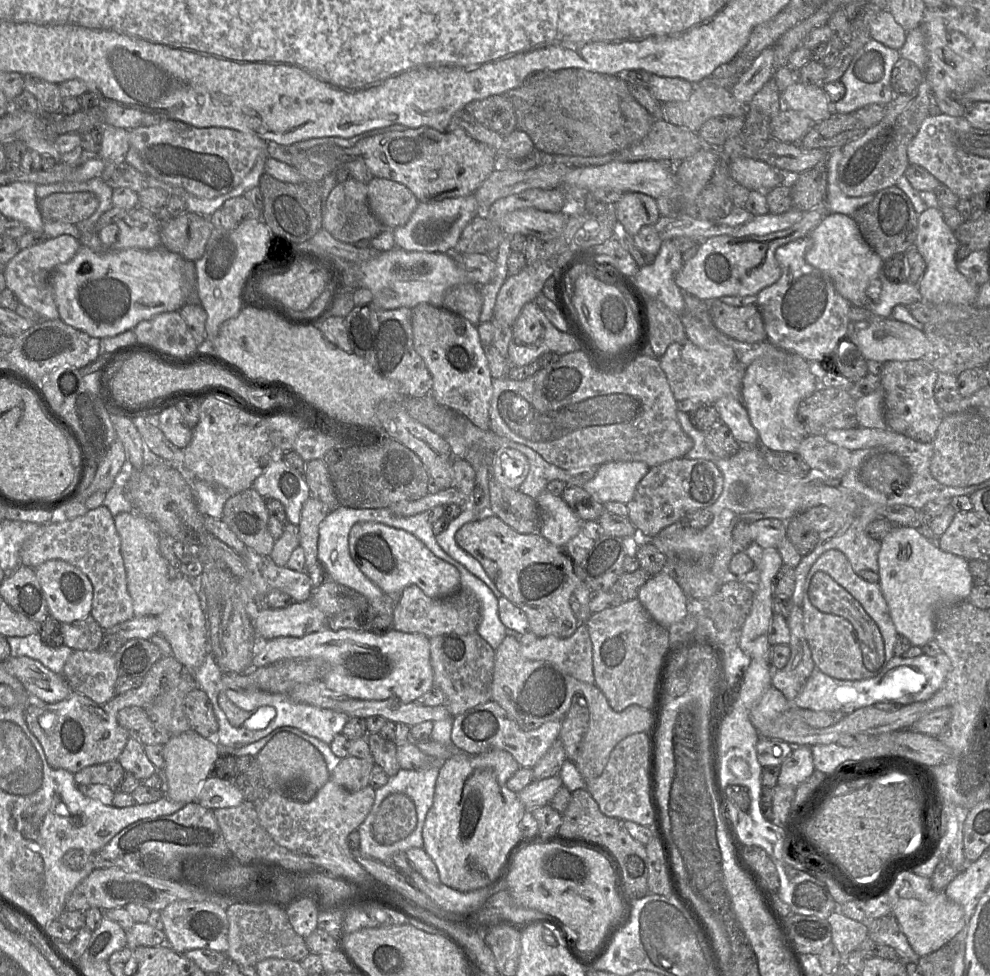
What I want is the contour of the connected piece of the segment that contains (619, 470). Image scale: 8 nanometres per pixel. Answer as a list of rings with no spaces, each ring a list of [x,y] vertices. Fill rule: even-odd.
[[[640,461],[607,462],[583,488],[599,503],[617,501],[627,504],[650,467]]]

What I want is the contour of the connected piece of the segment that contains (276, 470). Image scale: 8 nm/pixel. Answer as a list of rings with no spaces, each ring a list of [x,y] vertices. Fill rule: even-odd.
[[[274,455],[267,469],[252,484],[263,498],[275,498],[285,507],[289,523],[298,526],[301,511],[311,496],[304,475],[289,467],[280,455]]]

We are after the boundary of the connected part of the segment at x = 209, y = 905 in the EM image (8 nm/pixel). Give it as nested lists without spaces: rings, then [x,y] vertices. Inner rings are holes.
[[[174,901],[167,905],[161,913],[166,943],[177,953],[192,949],[207,948],[226,953],[229,947],[229,923],[226,909],[210,901]]]

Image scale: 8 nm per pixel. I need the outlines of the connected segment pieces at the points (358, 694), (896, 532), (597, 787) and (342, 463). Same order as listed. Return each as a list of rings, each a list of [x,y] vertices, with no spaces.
[[[328,626],[303,637],[258,638],[258,648],[252,660],[253,668],[279,661],[322,661],[327,665],[323,681],[337,694],[362,700],[396,699],[415,702],[433,687],[430,662],[430,638],[421,633],[392,630],[386,634],[358,632],[351,629],[331,630]]]
[[[895,526],[882,540],[878,556],[880,588],[889,607],[890,616],[899,636],[906,637],[912,646],[922,648],[934,639],[935,614],[937,611],[969,600],[973,581],[967,560],[944,552],[938,545],[919,533],[915,528]]]
[[[647,733],[631,734],[614,747],[602,774],[593,780],[586,781],[586,789],[597,802],[603,814],[651,827],[653,811],[649,795],[649,757]]]
[[[393,438],[374,448],[348,447],[343,457],[328,470],[336,497],[341,506],[355,509],[386,508],[400,501],[415,501],[428,492],[429,474],[421,459],[409,448]]]

